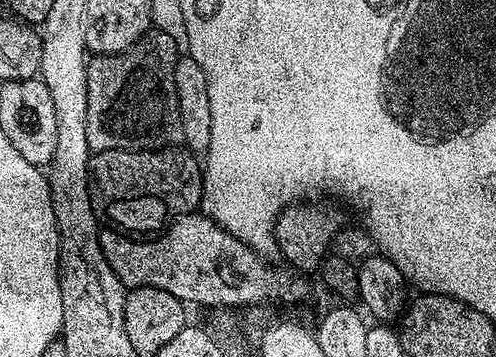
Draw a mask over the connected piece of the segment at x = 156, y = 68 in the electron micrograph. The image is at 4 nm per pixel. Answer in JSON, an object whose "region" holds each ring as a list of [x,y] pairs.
{"region":[[[149,31],[144,34],[140,40],[135,41],[133,45],[130,46],[129,49],[124,49],[121,53],[101,53],[99,55],[93,56],[91,60],[88,62],[88,74],[86,75],[86,91],[88,92],[88,106],[86,107],[86,139],[88,140],[88,147],[92,153],[101,153],[102,151],[114,151],[115,149],[139,149],[141,151],[155,151],[161,147],[172,147],[177,144],[181,140],[180,135],[180,112],[176,110],[178,107],[178,95],[176,94],[176,88],[174,87],[174,79],[172,76],[174,75],[174,67],[176,66],[178,60],[178,50],[176,48],[176,40],[172,38],[170,35],[166,35],[165,33],[159,31]]]}

